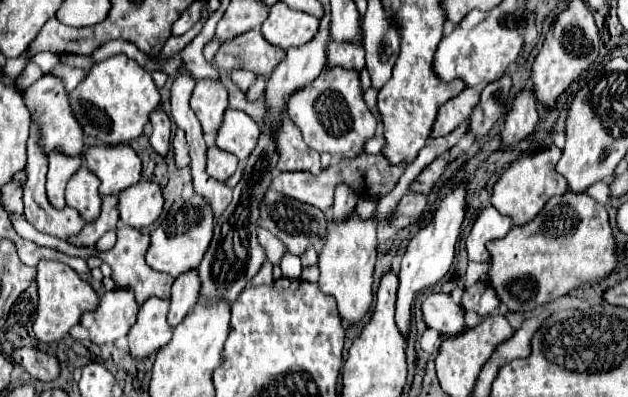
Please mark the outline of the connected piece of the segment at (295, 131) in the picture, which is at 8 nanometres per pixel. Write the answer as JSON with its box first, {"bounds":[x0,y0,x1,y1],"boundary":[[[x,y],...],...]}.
{"bounds":[275,114,321,174],"boundary":[[[283,114],[281,126],[275,128],[275,146],[279,154],[277,168],[279,170],[307,170],[311,174],[319,174],[321,164],[319,164],[319,152],[311,150],[303,138],[295,122]]]}

